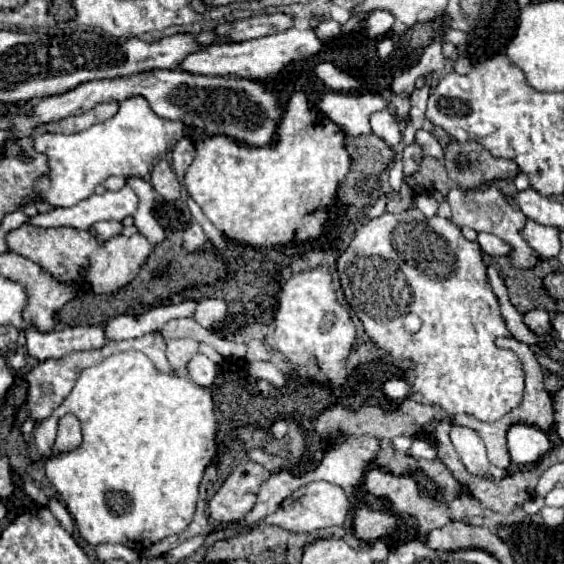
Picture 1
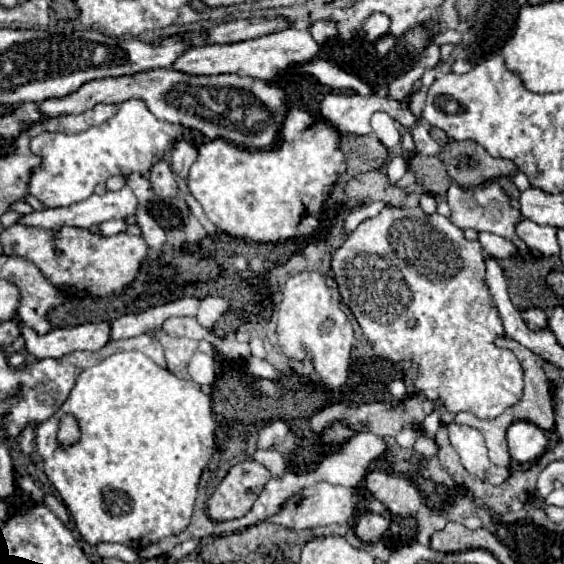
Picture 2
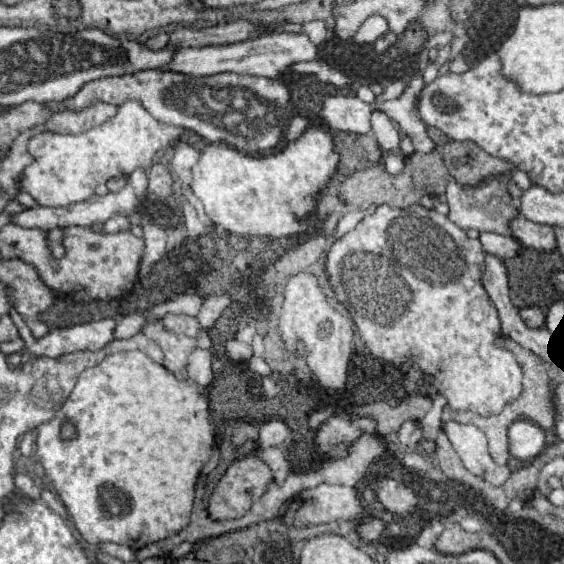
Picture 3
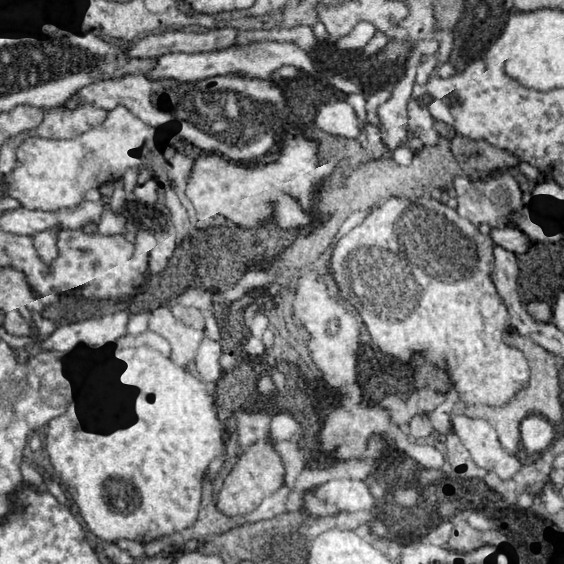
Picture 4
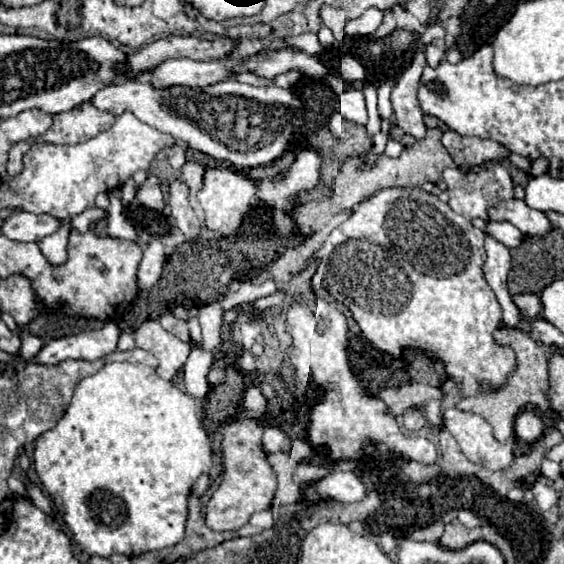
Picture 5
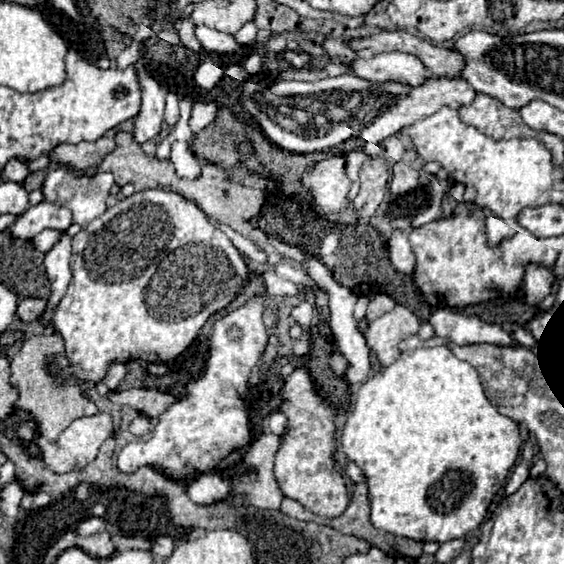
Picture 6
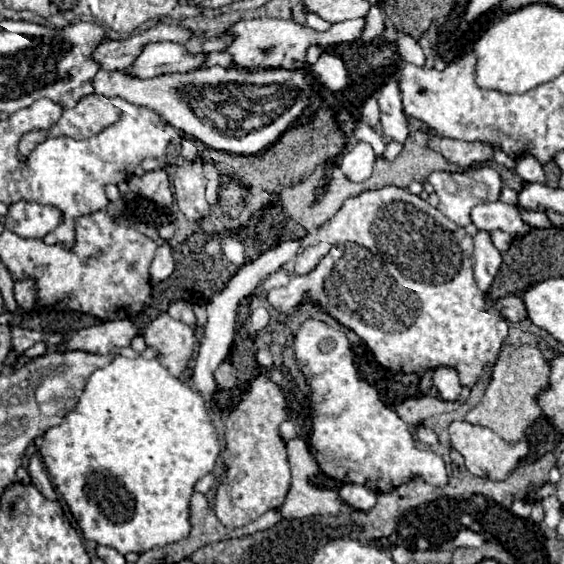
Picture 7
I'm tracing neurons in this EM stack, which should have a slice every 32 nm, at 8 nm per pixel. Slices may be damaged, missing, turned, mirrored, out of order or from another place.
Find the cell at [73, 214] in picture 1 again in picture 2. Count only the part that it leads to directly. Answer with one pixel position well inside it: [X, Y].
[99, 209]

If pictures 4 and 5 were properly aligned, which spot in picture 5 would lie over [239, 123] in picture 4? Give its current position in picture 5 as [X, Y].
[248, 128]

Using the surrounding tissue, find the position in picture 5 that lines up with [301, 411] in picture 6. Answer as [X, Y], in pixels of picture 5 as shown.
[251, 426]

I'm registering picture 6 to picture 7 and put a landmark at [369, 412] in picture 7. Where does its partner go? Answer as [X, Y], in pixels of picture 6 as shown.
[193, 402]

